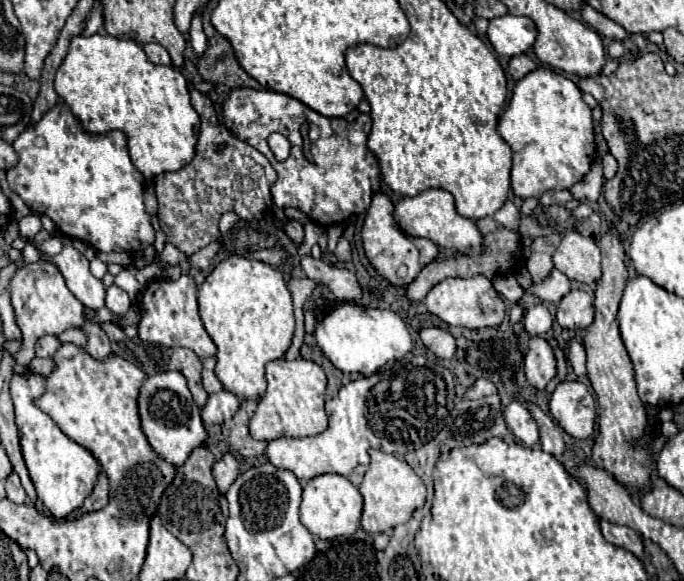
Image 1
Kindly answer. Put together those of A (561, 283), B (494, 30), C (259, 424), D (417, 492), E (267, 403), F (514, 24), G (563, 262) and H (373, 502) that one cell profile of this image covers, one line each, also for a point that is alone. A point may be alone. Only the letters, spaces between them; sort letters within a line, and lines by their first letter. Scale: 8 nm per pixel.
A
B F
C E
D H
G

